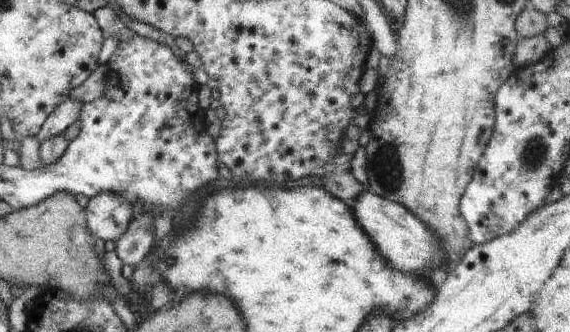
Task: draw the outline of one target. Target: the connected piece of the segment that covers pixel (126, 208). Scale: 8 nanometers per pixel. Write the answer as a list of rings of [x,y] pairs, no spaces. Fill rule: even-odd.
[[[101,191],[84,207],[87,229],[99,240],[119,241],[133,217],[133,206],[117,193]]]

